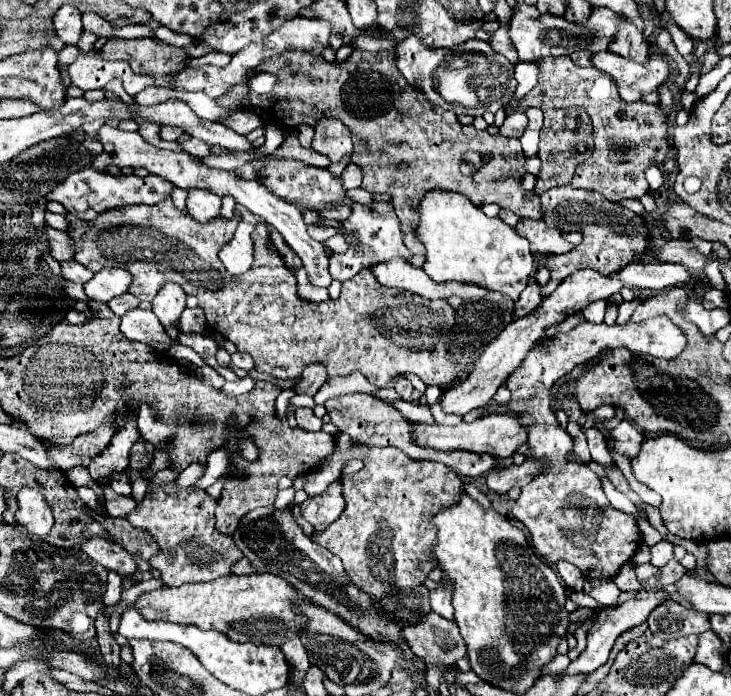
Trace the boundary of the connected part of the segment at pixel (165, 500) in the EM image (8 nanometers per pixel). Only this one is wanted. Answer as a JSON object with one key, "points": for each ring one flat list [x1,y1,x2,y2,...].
{"points":[[177,482,159,484,157,490,137,504,125,518,131,526,151,534,159,544,159,552,149,560,153,568,161,572,161,580,167,586,181,586,187,582,211,582,215,578,231,574,231,566,243,558,231,536,217,532,215,528,217,500,203,488,181,488]]}

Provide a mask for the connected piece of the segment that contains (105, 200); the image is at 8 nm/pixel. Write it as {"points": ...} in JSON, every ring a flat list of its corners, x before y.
{"points":[[83,168,75,172,75,176,67,176,63,182,59,182,49,194,47,200,55,200,67,208,67,212,75,214,81,220,95,220,101,212,117,208,117,206,127,206,127,204,157,204,165,196,171,194,173,184,165,182,163,178,157,178,153,174,141,178,141,176,111,176,111,174,101,174,93,168]]}

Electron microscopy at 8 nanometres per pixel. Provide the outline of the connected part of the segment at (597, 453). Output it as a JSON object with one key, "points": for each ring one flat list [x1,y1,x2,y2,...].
{"points":[[581,426,581,430,587,436,589,450,591,450,591,458,595,462,599,462,601,466,611,466,613,460,609,456,609,450,607,450,607,444,605,444,605,438,601,436,601,432,597,428,585,428,585,426]]}

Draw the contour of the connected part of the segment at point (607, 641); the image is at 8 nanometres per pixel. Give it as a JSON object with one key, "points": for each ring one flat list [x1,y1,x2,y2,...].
{"points":[[641,590,635,600,629,600,629,602,625,602,625,604,621,604,621,606,604,606,598,603,594,598,585,594,584,591,573,591,570,594,570,598,579,607,594,607,600,610,595,624,593,624,593,626,589,628,589,632,587,632,587,646,585,646,585,650,579,654,577,660,573,660,573,662,569,664,567,670,563,672,563,674,573,676,573,674,589,674,589,672,595,672,599,666,603,666,603,664,607,662,607,658,609,658,609,652,611,652,611,648,613,648,617,636,619,636,621,632,625,632,625,630,629,630,629,628,633,628,633,626,645,622,645,618,649,616,649,612,651,612,657,604,661,604,661,600,663,600,665,596,663,596,663,594,649,594,649,592]]}

